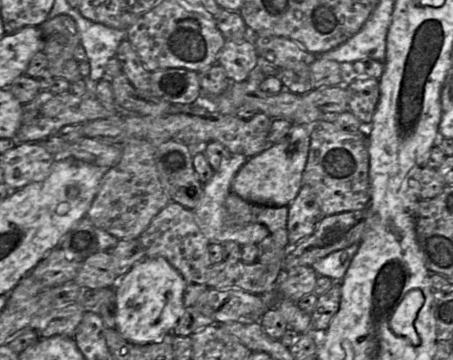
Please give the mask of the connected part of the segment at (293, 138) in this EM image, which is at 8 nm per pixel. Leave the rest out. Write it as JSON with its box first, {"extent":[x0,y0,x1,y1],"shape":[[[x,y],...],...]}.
{"extent":[232,124,310,207],"shape":[[[293,124],[283,140],[269,145],[261,154],[248,159],[232,181],[232,192],[254,204],[274,207],[290,205],[303,185],[310,140],[309,126]]]}

